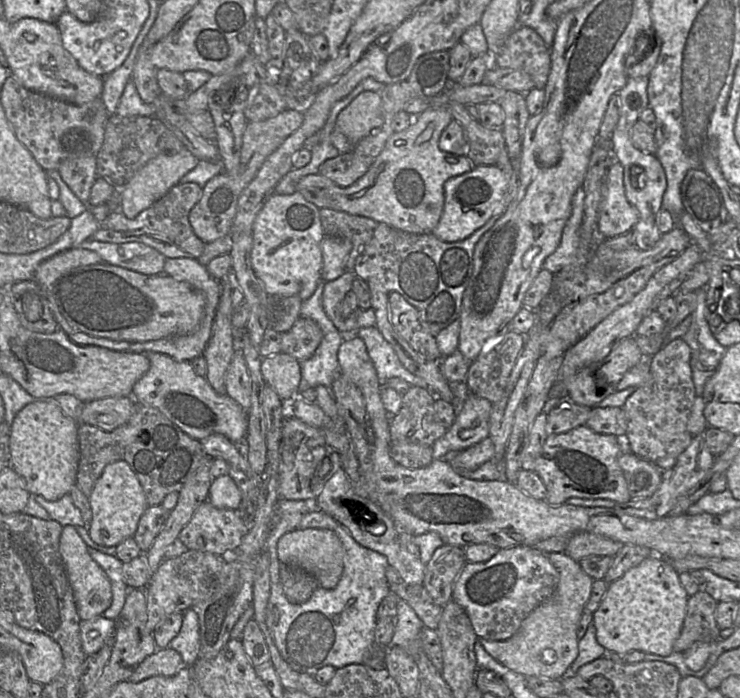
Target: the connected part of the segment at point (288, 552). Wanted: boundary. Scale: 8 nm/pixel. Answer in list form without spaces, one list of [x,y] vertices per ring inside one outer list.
[[[294,529],[282,535],[277,543],[278,559],[311,574],[319,587],[330,590],[339,582],[344,569],[344,547],[339,537],[328,529]]]

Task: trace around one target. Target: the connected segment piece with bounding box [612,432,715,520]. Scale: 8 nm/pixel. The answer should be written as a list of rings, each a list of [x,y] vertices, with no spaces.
[[[704,432],[692,437],[690,445],[679,455],[675,465],[661,471],[661,482],[658,489],[649,497],[630,499],[626,503],[618,503],[612,509],[617,513],[636,516],[649,520],[667,516],[680,497],[697,486],[710,471],[715,456],[710,453],[705,444]]]

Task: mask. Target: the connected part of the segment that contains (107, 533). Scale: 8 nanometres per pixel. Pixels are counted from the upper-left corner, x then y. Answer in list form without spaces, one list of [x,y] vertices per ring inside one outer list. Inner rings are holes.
[[[122,460],[105,466],[88,499],[92,510],[92,519],[88,524],[89,535],[95,543],[107,547],[116,547],[126,538],[133,537],[141,516],[149,507],[135,473]]]

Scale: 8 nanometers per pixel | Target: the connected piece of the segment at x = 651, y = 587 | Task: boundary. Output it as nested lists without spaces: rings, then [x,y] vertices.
[[[652,555],[621,578],[608,583],[599,607],[593,612],[596,640],[608,653],[641,651],[668,656],[674,651],[674,642],[680,635],[688,598],[679,573],[670,562]]]

